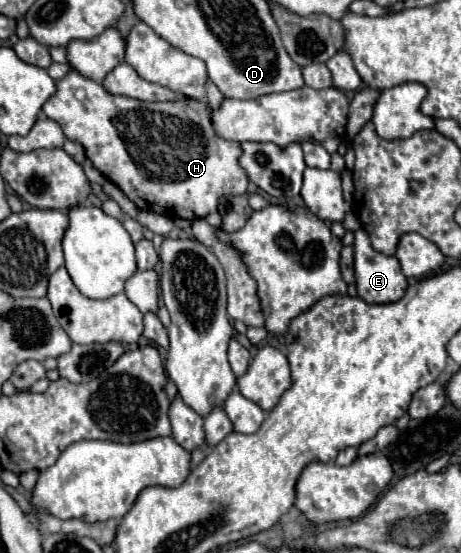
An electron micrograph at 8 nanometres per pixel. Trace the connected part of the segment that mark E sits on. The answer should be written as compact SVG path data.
M363 229L355 231L355 285L357 285L357 295L367 301L367 303L391 303L403 297L407 289L407 277L401 273L397 257L383 255L375 251L369 243L369 237Z

